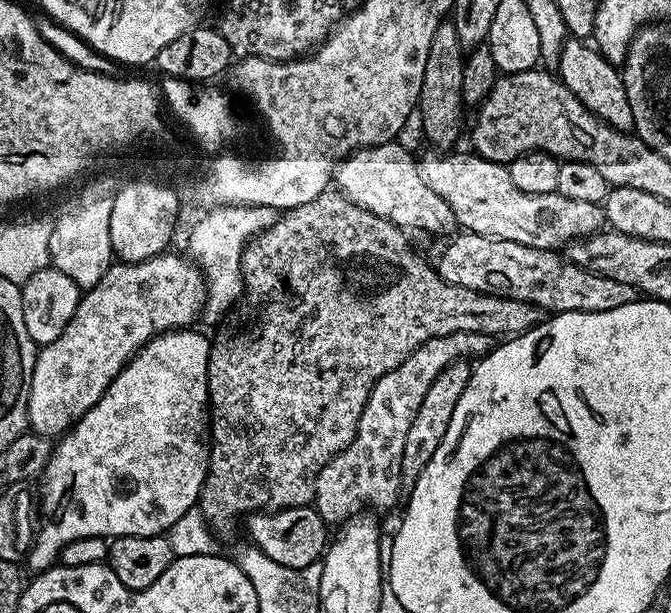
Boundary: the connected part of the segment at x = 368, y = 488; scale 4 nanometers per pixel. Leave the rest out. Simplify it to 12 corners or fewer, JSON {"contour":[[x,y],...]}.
{"contour":[[477,332],[430,338],[378,378],[356,436],[315,473],[329,526],[402,500],[406,430],[430,382],[479,358]]}

